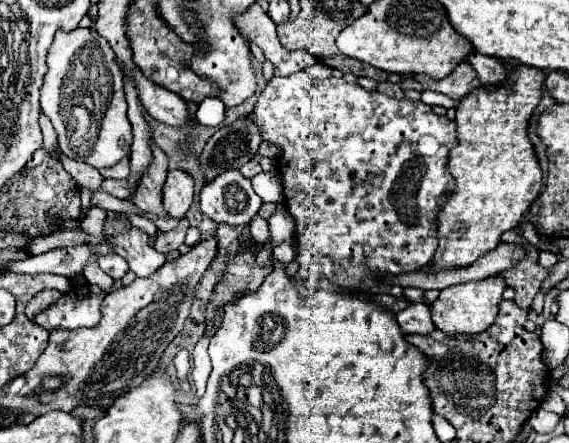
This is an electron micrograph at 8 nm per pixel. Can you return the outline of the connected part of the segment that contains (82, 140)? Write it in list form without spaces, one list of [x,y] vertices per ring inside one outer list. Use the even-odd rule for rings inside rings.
[[[85,27],[57,31],[47,55],[47,67],[49,71],[41,87],[41,107],[57,131],[61,151],[69,159],[97,169],[113,167],[123,157],[129,157],[133,129],[127,119],[123,75],[107,39]],[[79,65],[85,65],[81,79]]]

